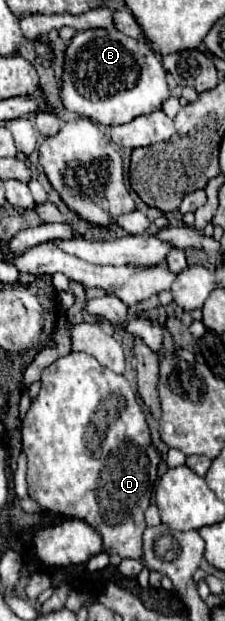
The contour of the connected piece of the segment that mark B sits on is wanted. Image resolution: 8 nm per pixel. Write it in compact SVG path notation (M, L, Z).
M117 29L79 31L65 51L63 69L63 105L101 125L129 123L139 115L161 109L163 101L169 97L161 59L147 43L131 39Z

